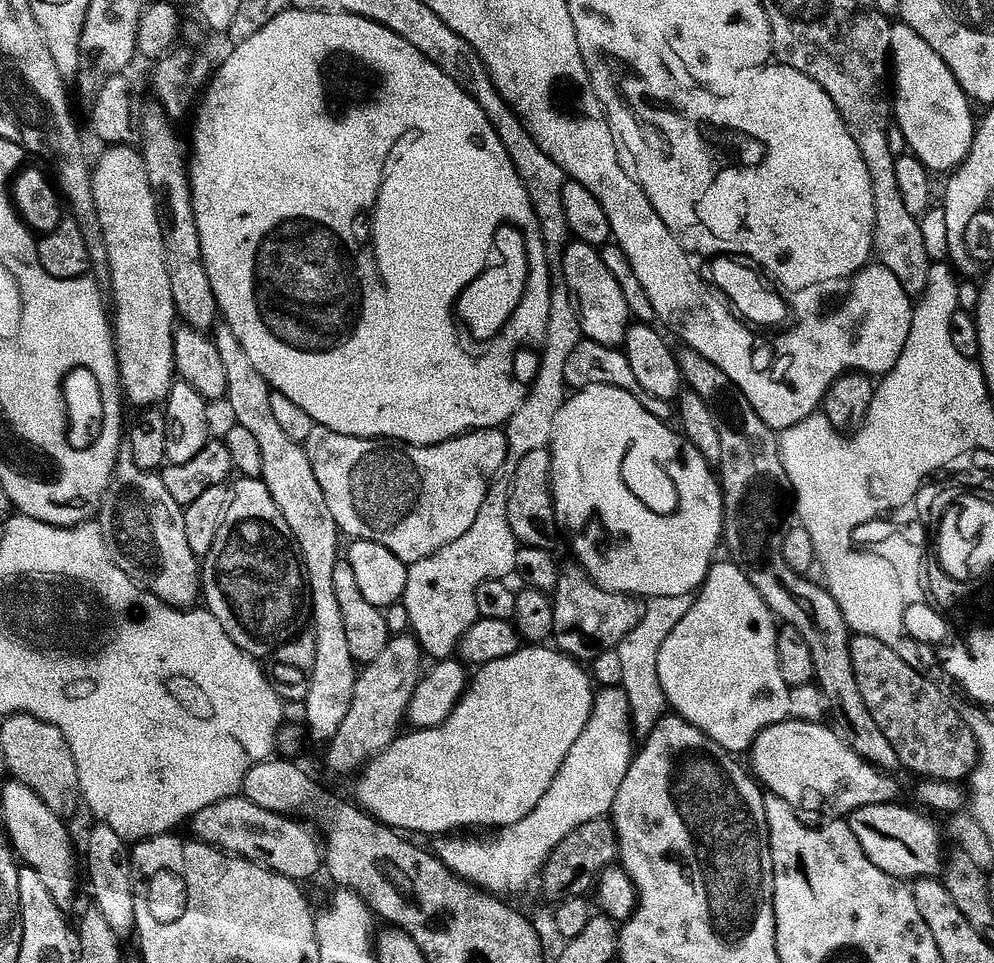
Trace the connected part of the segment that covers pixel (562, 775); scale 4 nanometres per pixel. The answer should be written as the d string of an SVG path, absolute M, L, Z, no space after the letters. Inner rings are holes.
M615 686L616 688L599 689L596 692L596 704L592 708L592 717L590 722L586 722L586 730L582 730L582 734L578 734L578 742L574 742L574 746L570 746L570 754L566 754L566 762L562 762L562 766L558 770L558 774L554 778L554 782L550 786L550 790L546 790L546 794L542 798L542 802L538 802L538 806L530 814L526 814L526 818L522 818L522 822L513 824L510 828L499 829L489 840L452 840L456 838L444 838L439 841L440 850L438 849L438 857L445 866L453 873L453 875L462 881L467 881L472 885L476 885L479 889L491 894L503 894L502 892L520 892L532 879L541 875L544 864L547 863L548 857L551 856L553 849L557 848L563 840L569 836L574 830L578 830L580 826L591 820L605 819L611 813L614 806L614 800L618 795L618 790L622 786L622 778L626 778L626 770L632 765L632 757L634 755L634 744L632 748L632 724L634 725L634 717L632 715L632 703L626 694L623 686Z

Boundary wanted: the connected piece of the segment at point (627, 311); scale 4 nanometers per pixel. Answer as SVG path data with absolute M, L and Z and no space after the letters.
M573 241L565 248L562 257L563 279L572 295L572 303L580 316L580 330L587 339L598 342L602 346L620 348L628 338L628 330L634 317L626 297L622 294L622 287L618 280L610 273L599 249L589 244Z

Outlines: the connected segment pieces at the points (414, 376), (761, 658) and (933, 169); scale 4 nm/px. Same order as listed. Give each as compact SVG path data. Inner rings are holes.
M295 8L278 14L278 18L262 26L262 30L254 34L254 38L246 38L246 42L235 45L231 49L233 52L225 58L224 65L221 68L217 67L214 75L209 79L206 91L199 101L198 111L195 113L195 116L197 115L196 133L192 136L192 144L190 140L192 205L196 215L198 238L201 239L206 274L209 276L210 286L213 287L214 298L217 299L219 315L223 323L230 330L234 330L238 342L242 342L242 350L246 350L250 362L254 362L258 374L266 378L269 388L286 394L290 402L302 406L302 410L310 414L313 422L326 426L338 434L383 438L389 442L401 444L441 444L467 432L507 425L508 419L518 411L530 395L531 386L536 381L538 370L542 367L542 356L536 352L536 348L500 348L500 340L504 340L504 332L512 328L512 320L516 320L516 312L520 312L520 304L528 300L528 288L552 288L554 280L552 276L544 280L544 266L548 263L548 248L544 244L540 223L534 214L534 206L530 202L530 194L526 194L526 186L522 178L518 178L518 170L514 170L514 162L510 162L510 154L506 154L506 146L502 146L502 138L498 138L482 106L478 106L478 102L474 102L474 98L470 98L470 94L466 94L466 90L462 90L462 86L458 86L454 78L447 76L434 62L427 60L424 53L410 46L410 42L406 42L406 38L402 38L394 30L368 20L362 14L356 13L355 16L352 12L303 12L302 9ZM524 244L528 244L528 288L504 288L504 280L508 280L508 268L520 268L520 276L524 276L524 252L496 252L496 248L524 248ZM488 252L492 252L492 288L472 288L472 308L468 308L468 304L460 304L456 296L460 296L460 288L467 284L480 268L483 268L484 260L488 260Z
M733 562L720 563L713 563L712 569L708 572L708 577L704 580L704 585L698 590L694 606L690 606L690 614L686 614L686 618L682 618L682 622L678 622L678 626L674 626L674 631L670 633L670 638L666 638L666 642L662 642L662 650L658 654L658 678L662 682L664 696L668 699L671 711L675 715L680 716L686 722L690 722L698 730L705 732L715 744L720 745L721 748L729 753L741 754L740 752L747 753L751 749L752 743L760 736L762 730L789 719L791 691L783 680L782 670L779 668L778 620L776 616L773 615L771 609L763 601L762 595L759 594L758 590L751 585L750 578L738 565Z
M903 22L893 23L892 26L890 64L894 69L894 76L896 72L894 124L895 127L900 128L905 136L907 151L911 155L917 156L928 168L928 171L933 174L939 174L939 172L952 174L956 172L972 152L972 143L978 127L977 117L972 117L973 105L970 103L967 94L964 93L962 86L946 66L946 62L942 62L942 58L938 58L938 54L934 54L930 42L926 42L926 38L918 38L918 34L914 34L914 30L910 30L910 26Z

